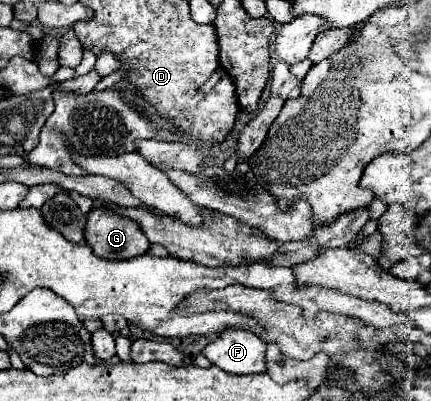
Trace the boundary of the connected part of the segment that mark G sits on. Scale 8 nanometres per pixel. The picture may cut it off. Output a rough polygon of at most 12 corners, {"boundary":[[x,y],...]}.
{"boundary":[[106,205],[88,213],[86,243],[102,259],[150,249],[140,225]]}

